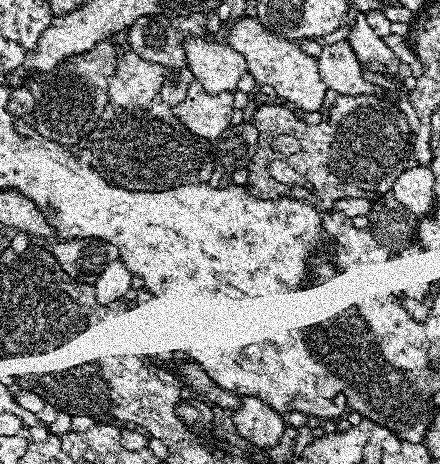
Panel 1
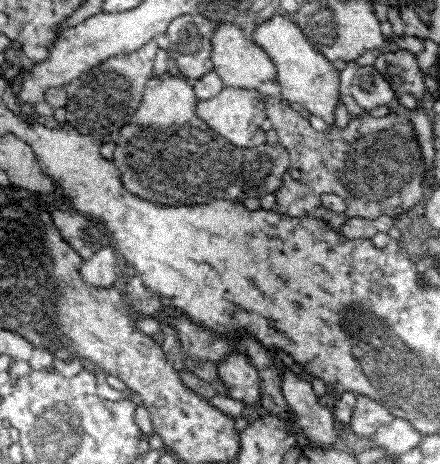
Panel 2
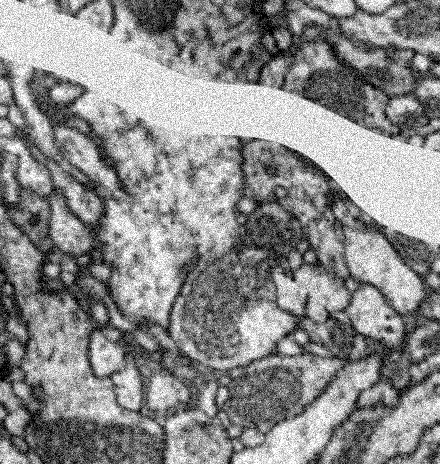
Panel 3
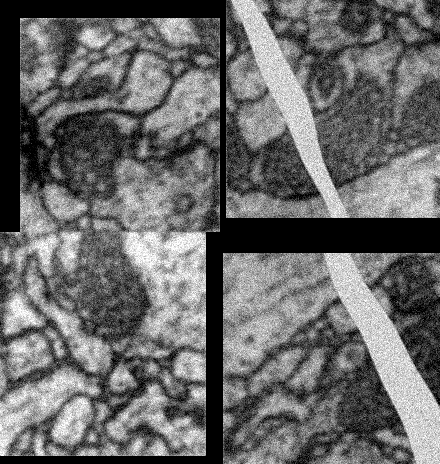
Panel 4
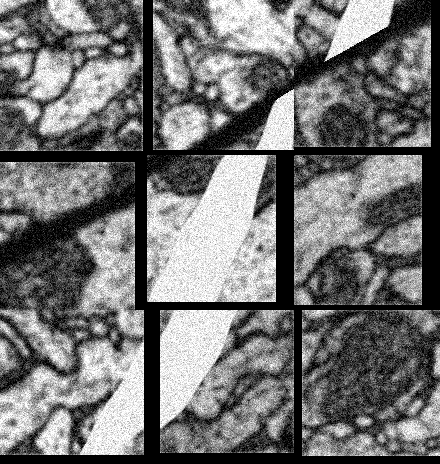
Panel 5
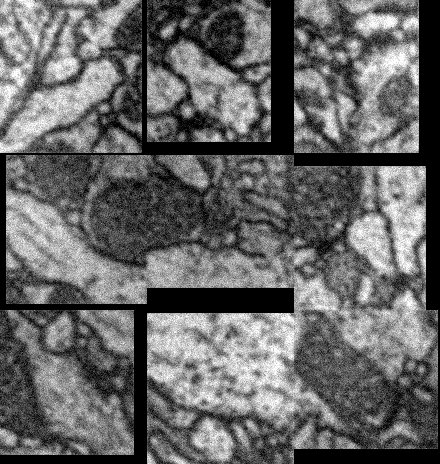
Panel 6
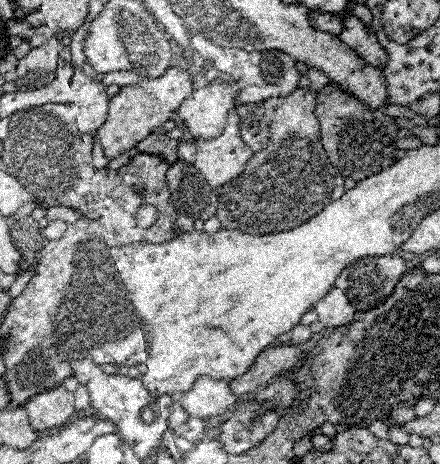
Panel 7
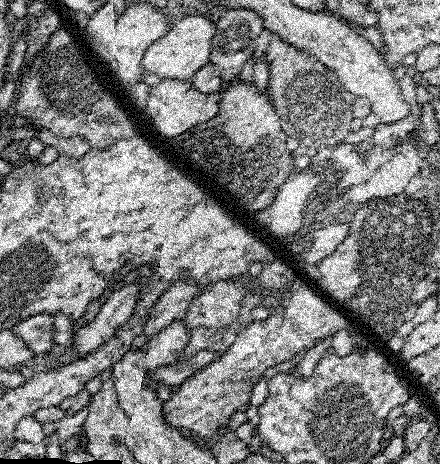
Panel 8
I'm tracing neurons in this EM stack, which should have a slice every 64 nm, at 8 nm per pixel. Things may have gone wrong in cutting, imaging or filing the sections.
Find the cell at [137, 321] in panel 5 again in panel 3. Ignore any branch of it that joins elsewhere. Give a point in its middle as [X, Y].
[32, 175]

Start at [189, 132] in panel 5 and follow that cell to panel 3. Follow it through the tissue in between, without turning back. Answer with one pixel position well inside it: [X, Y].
[372, 316]

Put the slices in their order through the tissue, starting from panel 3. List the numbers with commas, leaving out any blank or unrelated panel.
3, 8, 2, 6, 1, 7, 4, 5

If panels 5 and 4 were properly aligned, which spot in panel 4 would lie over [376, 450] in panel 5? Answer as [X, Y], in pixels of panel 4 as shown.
[384, 462]

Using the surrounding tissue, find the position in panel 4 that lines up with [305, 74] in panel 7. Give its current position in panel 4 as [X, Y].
[392, 27]

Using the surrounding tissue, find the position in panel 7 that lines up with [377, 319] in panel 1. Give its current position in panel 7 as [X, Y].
[49, 297]

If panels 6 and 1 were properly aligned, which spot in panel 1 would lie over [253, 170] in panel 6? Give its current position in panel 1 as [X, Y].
[287, 147]

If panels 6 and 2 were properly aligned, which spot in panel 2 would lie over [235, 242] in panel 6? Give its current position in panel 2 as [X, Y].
[272, 203]

